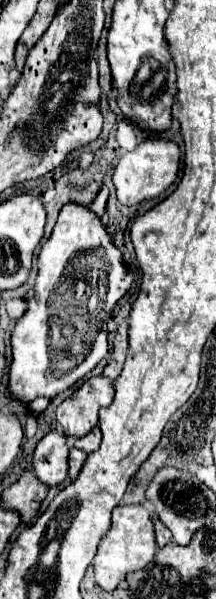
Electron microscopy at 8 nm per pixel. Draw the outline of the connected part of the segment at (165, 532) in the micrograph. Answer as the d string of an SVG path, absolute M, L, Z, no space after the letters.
M156 514L152 516L152 522L154 522L154 530L156 530L156 544L158 544L158 548L162 548L162 546L166 546L172 540L170 530L160 522L160 518Z

